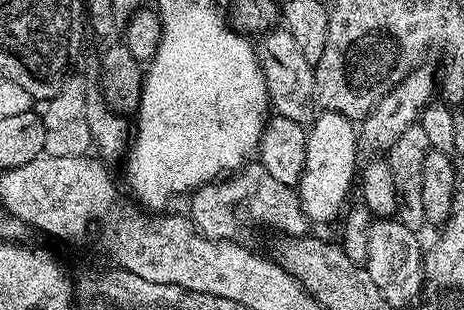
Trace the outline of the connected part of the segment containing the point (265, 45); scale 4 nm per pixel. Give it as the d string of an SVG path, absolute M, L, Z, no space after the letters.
M275 27L259 40L262 41L257 41L256 55L258 65L262 67L273 111L303 126L313 124L316 115L314 65L308 62L308 58L304 58L300 46L296 46L296 38L292 38L292 34L285 27Z

